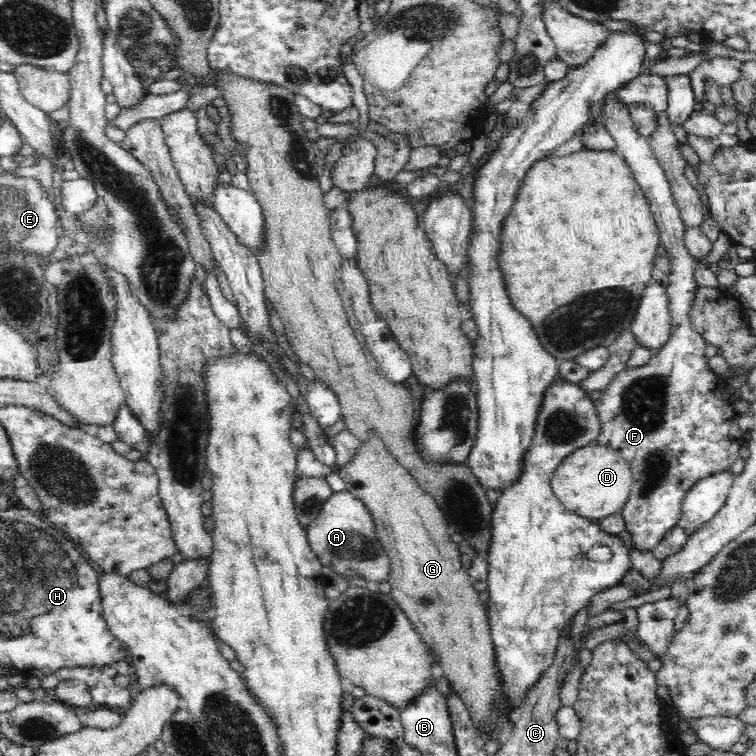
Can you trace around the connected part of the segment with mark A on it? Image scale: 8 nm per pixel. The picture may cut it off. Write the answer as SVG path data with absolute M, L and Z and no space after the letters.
M344 490L332 493L316 519L305 530L312 552L320 559L322 566L329 566L335 574L349 578L363 576L369 587L389 580L390 559L380 540L376 539L376 526L371 511L351 492Z

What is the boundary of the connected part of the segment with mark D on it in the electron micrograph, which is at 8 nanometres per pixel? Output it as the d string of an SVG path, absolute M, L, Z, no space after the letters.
M597 444L572 452L551 478L552 490L566 510L598 522L621 512L628 500L632 483L633 475L628 462L616 451Z

